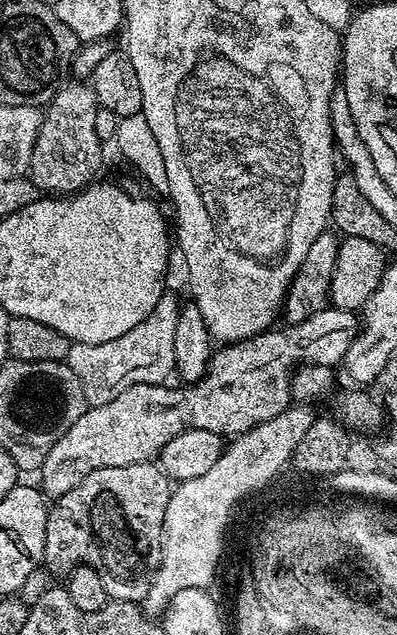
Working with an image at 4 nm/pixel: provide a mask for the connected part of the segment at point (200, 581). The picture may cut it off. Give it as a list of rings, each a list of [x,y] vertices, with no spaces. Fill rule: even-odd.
[[[305,402],[290,403],[285,412],[271,418],[271,422],[263,422],[230,439],[207,474],[180,481],[170,491],[163,516],[161,565],[143,601],[144,611],[150,617],[160,617],[179,590],[208,589],[214,583],[223,564],[220,551],[225,545],[227,514],[251,488],[278,479],[284,473],[281,471],[290,467],[299,442],[303,442],[303,434],[311,430],[315,419],[315,412],[308,407],[312,408]]]

